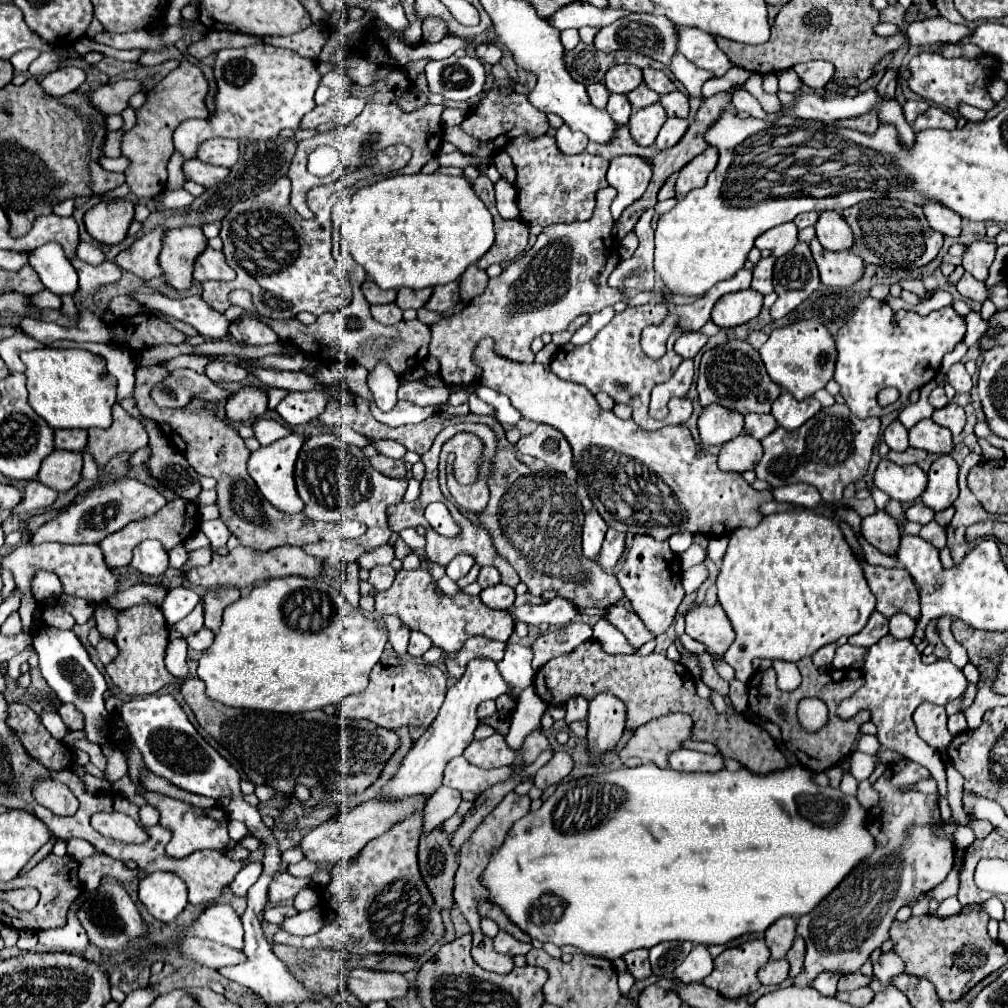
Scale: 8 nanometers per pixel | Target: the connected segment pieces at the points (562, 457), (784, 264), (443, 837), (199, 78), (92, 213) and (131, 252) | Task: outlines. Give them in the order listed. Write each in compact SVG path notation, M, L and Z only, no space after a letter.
M538 424L536 430L522 436L516 446L522 454L544 460L556 472L568 472L572 468L572 448L566 436L548 424Z
M798 242L792 252L776 260L774 290L778 300L770 308L772 320L784 318L788 312L798 308L818 286L820 276L810 248L806 242Z
M442 828L432 830L430 834L420 838L418 844L418 866L420 874L434 898L438 908L450 910L454 904L454 874L458 868L456 852L450 846L450 834L442 832Z
M182 60L176 70L172 70L154 90L148 92L146 104L136 110L136 126L124 136L122 142L122 154L130 158L130 168L126 174L126 184L132 188L132 192L138 198L152 198L160 194L168 180L168 162L174 154L174 142L172 134L174 130L188 118L210 118L210 110L206 108L206 94L208 94L208 80L200 72L198 66L190 64L188 60Z
M130 200L100 202L84 216L88 234L102 244L120 244L134 218L134 204Z
M156 226L152 232L138 238L128 250L116 256L116 264L128 272L134 272L142 280L150 280L162 276L162 268L158 264L158 256L164 244L166 230Z

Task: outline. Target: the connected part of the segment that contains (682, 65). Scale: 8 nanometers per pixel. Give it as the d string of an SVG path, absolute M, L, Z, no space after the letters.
M674 56L670 70L674 72L674 76L684 84L684 88L688 90L690 98L700 98L702 100L702 84L712 78L710 72L704 72L700 68L696 68L692 62L688 62L684 56Z

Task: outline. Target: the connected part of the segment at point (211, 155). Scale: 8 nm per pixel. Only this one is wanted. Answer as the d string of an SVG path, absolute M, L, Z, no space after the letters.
M212 138L212 140L206 140L198 148L198 156L196 158L204 160L208 164L218 164L218 166L232 168L238 162L238 158L240 158L238 140L228 140L228 138Z

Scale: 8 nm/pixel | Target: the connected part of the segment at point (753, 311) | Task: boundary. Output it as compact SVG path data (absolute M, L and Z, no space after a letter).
M748 288L726 294L712 310L712 320L720 328L734 328L756 318L762 310L762 294Z

